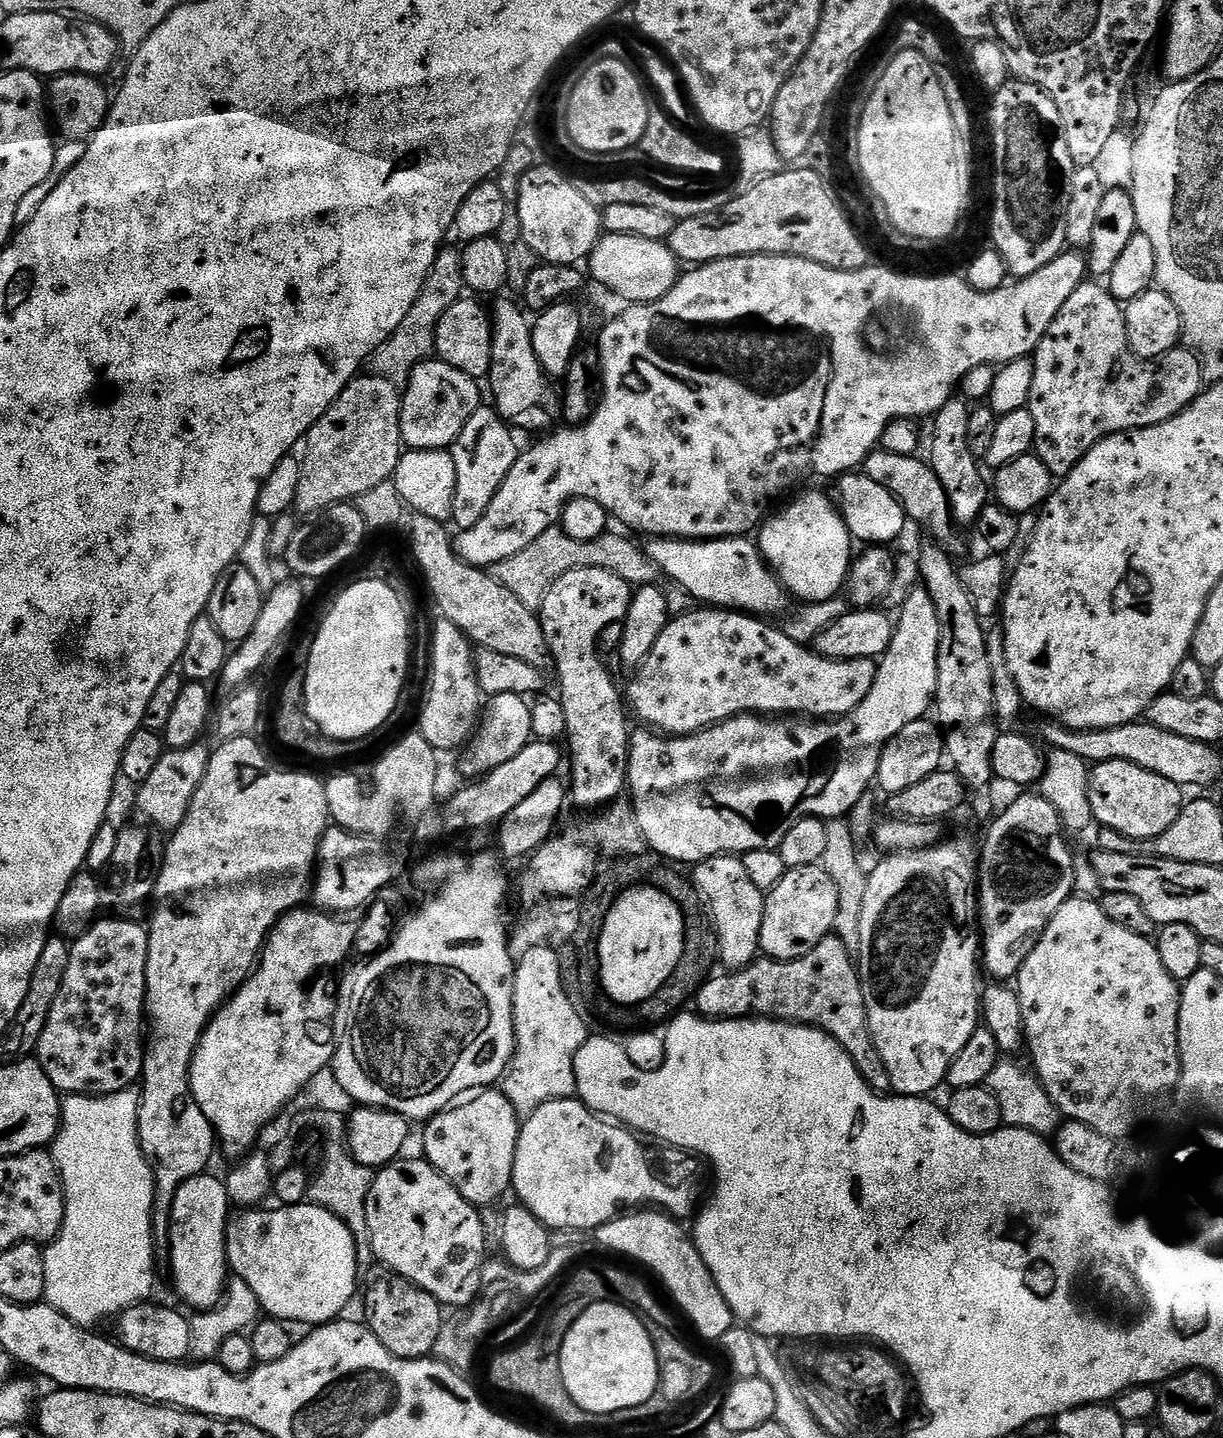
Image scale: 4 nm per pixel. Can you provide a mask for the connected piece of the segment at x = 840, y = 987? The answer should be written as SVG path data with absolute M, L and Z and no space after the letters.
M830 934L810 954L797 960L773 960L771 958L757 958L745 968L728 970L725 976L709 975L704 984L697 990L694 997L695 1011L709 1020L742 1020L745 1018L767 1018L770 1020L787 1020L789 1024L808 1024L812 1028L830 1034L850 1054L854 1066L862 1074L862 1078L871 1086L873 1092L888 1094L892 1092L890 1074L878 1054L868 1029L868 1015L866 1002L862 998L860 973L853 953L848 952L846 946L835 934Z

